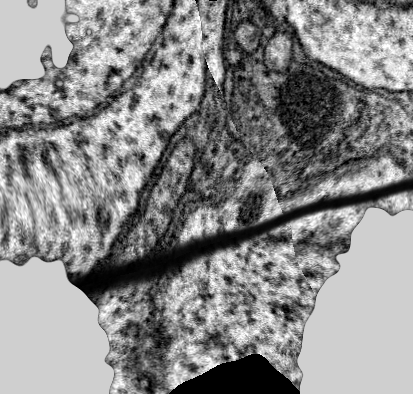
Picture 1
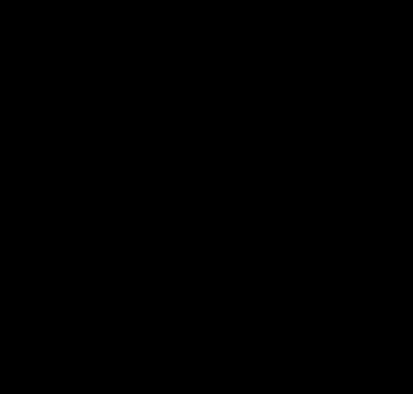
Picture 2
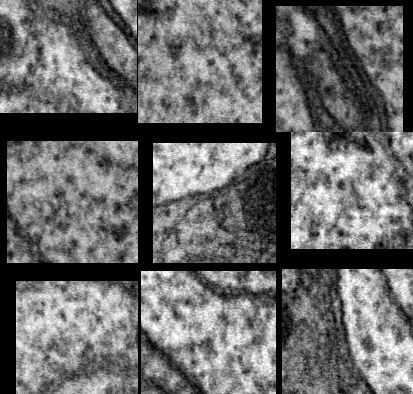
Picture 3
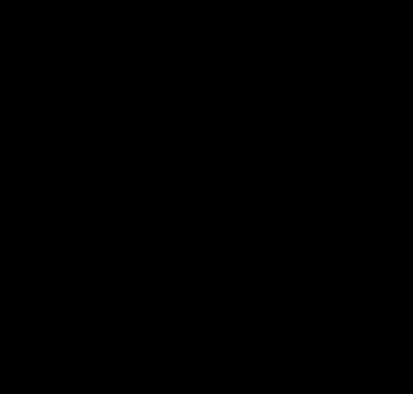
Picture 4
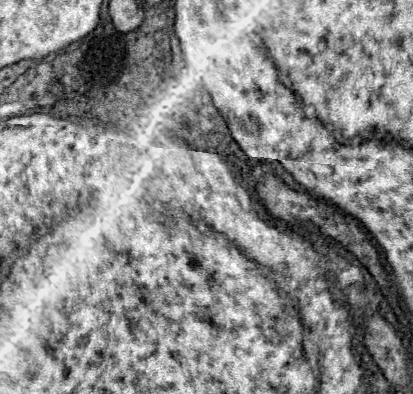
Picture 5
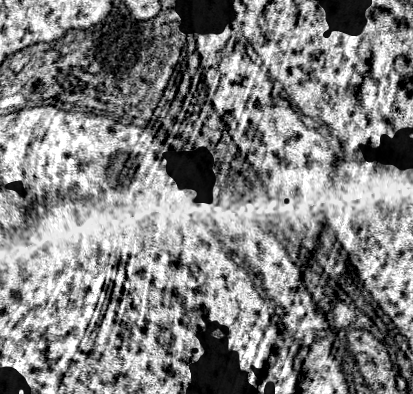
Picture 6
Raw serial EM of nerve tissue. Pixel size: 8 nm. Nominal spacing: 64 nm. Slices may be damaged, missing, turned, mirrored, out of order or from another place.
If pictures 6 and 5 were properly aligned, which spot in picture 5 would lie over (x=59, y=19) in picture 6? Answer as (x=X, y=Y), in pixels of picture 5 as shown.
(x=52, y=32)

